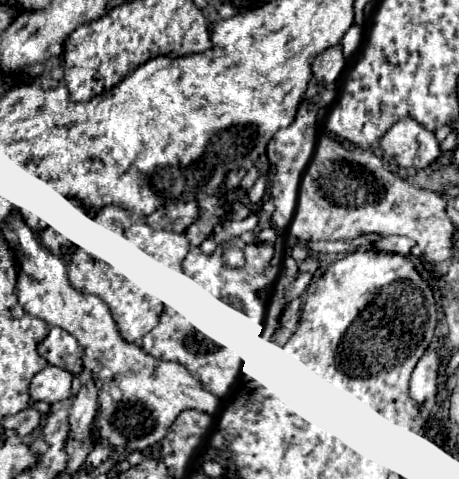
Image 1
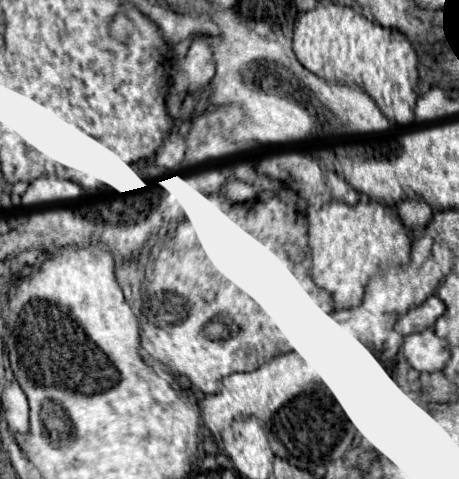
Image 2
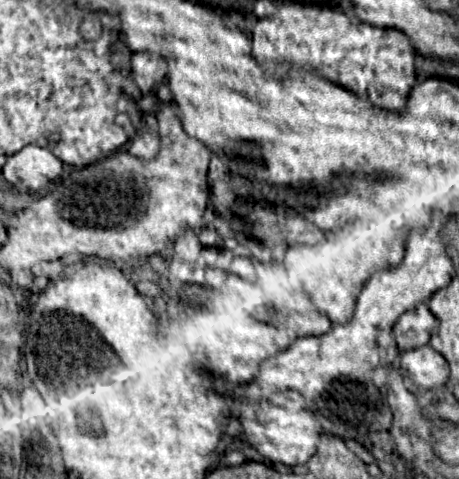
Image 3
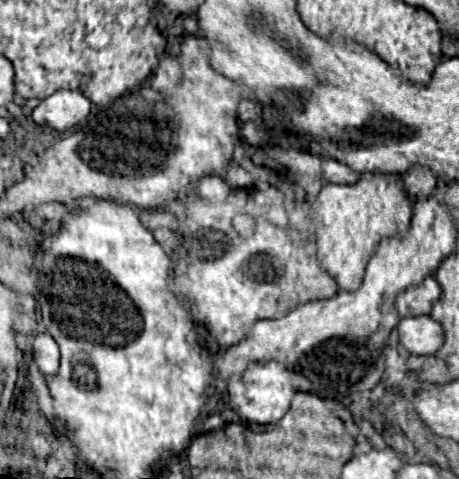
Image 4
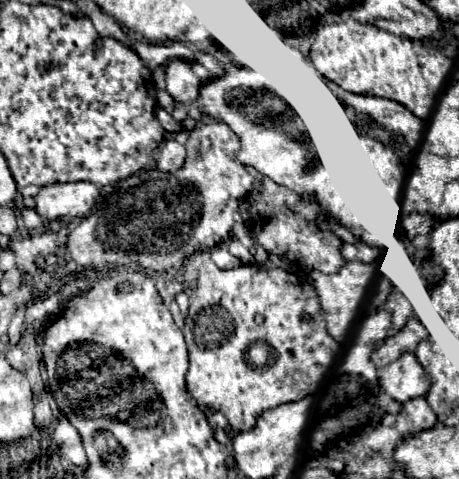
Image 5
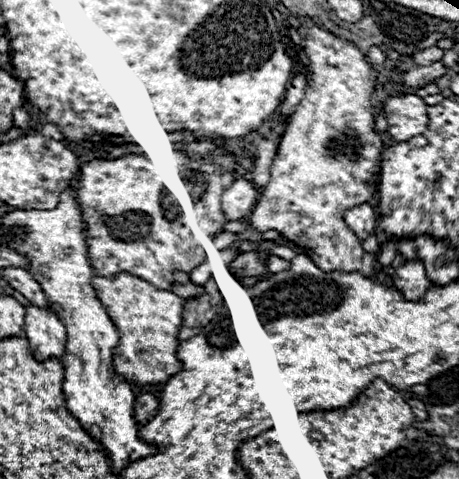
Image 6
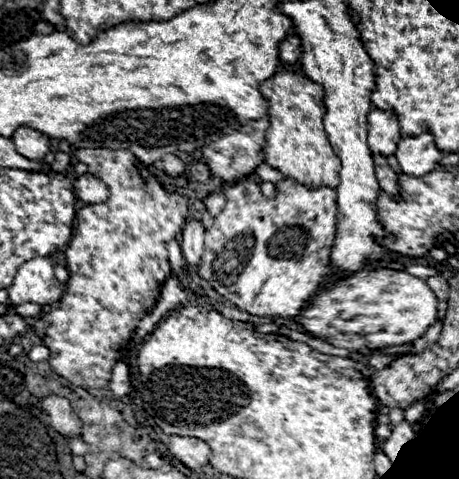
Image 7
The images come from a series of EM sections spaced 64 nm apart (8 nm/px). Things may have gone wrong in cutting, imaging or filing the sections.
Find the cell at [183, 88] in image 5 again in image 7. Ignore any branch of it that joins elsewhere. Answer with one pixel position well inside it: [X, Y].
[32, 143]

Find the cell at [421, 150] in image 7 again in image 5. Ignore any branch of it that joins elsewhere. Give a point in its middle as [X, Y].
[404, 379]

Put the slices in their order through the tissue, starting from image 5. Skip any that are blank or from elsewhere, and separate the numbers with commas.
5, 2, 4, 3, 1, 6, 7

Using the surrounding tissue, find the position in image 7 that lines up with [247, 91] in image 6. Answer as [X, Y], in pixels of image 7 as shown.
[179, 348]

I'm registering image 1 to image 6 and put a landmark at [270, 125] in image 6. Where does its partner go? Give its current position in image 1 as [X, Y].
[339, 255]

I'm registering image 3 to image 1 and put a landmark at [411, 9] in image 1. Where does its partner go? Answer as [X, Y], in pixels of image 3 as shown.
[24, 52]

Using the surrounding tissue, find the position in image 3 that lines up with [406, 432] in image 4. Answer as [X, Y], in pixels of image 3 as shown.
[426, 474]

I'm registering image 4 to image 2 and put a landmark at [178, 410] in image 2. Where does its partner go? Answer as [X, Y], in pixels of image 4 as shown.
[185, 371]

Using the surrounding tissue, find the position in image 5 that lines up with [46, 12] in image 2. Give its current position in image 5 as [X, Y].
[32, 48]

